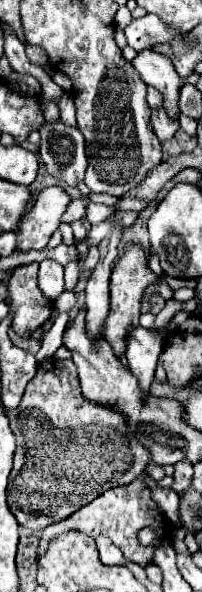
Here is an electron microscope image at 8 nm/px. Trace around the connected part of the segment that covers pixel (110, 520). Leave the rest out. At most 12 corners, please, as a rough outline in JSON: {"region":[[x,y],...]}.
{"region":[[142,478],[116,486],[44,528],[38,554],[64,530],[108,538],[126,560],[152,560],[136,534],[158,506]]}

